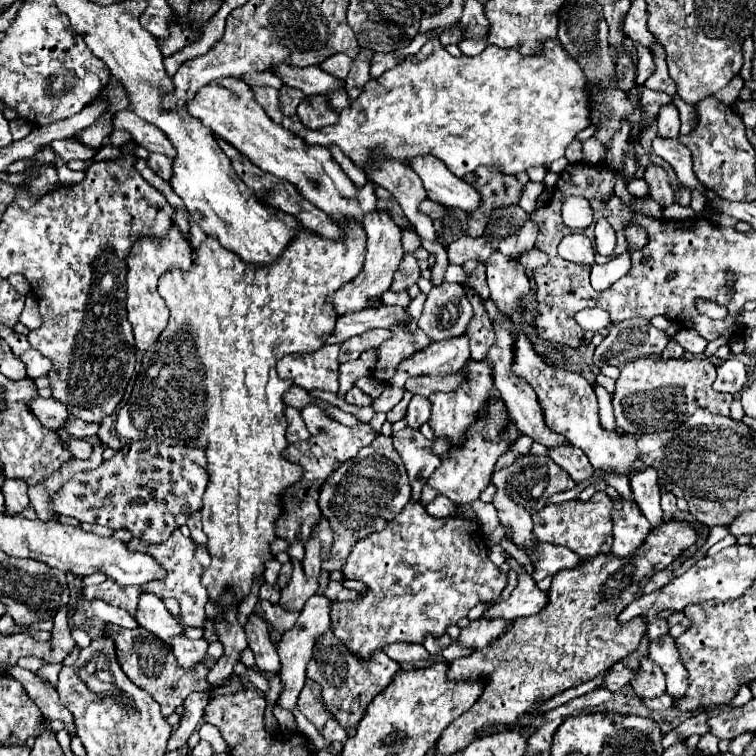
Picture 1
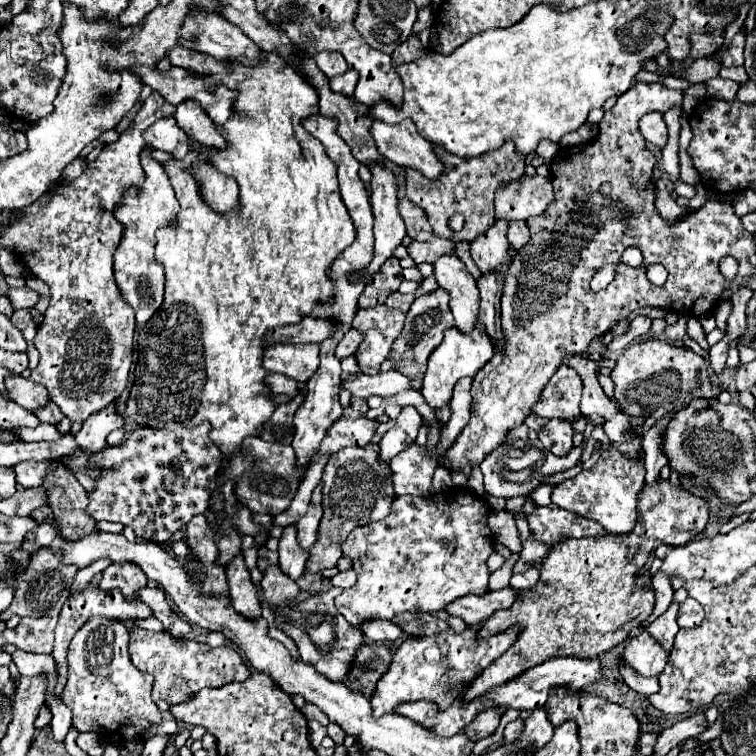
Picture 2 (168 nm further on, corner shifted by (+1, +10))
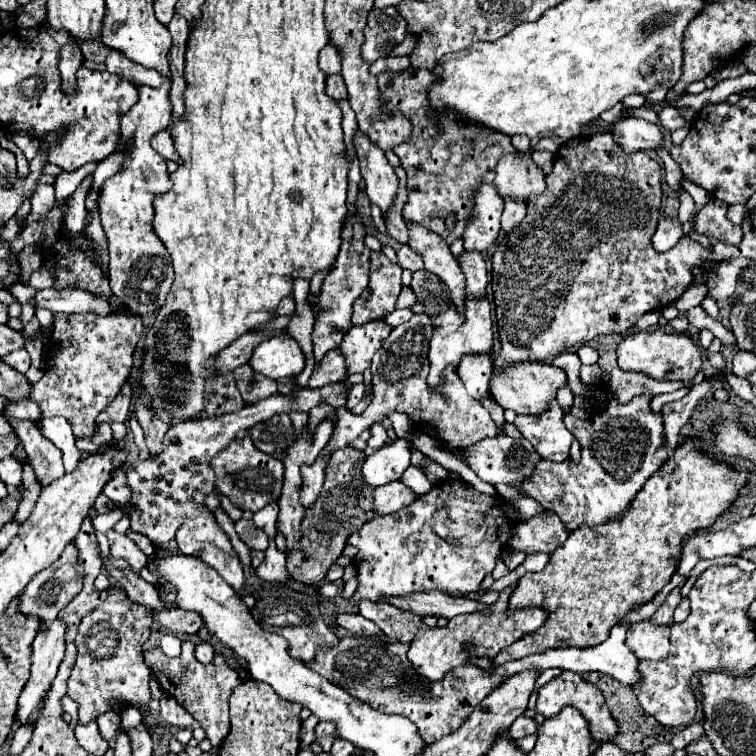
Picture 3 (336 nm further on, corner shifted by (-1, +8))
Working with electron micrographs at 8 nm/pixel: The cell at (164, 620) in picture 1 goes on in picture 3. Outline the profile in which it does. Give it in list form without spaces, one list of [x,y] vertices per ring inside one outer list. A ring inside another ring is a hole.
[[[110,530],[106,534],[106,538],[110,542],[110,552],[116,554],[118,558],[124,558],[126,562],[130,562],[132,570],[138,570],[140,572],[140,568],[146,566],[146,554],[128,536]]]

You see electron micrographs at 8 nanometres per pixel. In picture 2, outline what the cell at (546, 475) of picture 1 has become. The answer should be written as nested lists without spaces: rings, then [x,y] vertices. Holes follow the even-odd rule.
[[[516,440],[512,444],[502,444],[502,448],[496,448],[486,456],[486,460],[480,464],[480,470],[484,474],[484,486],[490,496],[502,496],[502,498],[514,498],[514,496],[530,496],[546,478],[570,470],[576,464],[580,464],[582,452],[586,444],[572,448],[566,456],[554,456],[550,450],[542,446],[540,440]]]

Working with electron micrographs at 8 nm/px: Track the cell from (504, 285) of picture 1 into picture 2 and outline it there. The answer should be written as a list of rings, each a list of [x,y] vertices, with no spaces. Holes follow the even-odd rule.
[[[496,220],[494,228],[490,228],[486,236],[478,236],[478,240],[470,244],[472,258],[484,274],[494,272],[496,268],[500,268],[510,260],[510,244],[506,240],[506,230],[508,224]]]

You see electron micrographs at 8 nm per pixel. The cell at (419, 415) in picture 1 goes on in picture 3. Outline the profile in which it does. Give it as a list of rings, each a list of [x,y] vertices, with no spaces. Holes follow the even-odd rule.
[[[396,440],[386,450],[370,454],[362,466],[362,478],[372,488],[394,482],[410,466],[410,448],[406,440]]]

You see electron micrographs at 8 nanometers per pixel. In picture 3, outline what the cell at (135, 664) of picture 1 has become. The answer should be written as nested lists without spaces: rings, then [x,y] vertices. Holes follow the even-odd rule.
[[[188,640],[182,644],[182,656],[180,658],[168,658],[160,648],[146,650],[144,660],[148,662],[148,668],[152,670],[156,682],[162,686],[162,690],[176,698],[178,704],[182,704],[194,720],[206,730],[206,738],[212,742],[214,748],[220,748],[224,738],[228,736],[228,698],[232,690],[242,682],[236,668],[228,664],[224,656],[216,656],[210,664],[200,664],[194,658],[194,644]],[[218,662],[218,666],[216,666]]]

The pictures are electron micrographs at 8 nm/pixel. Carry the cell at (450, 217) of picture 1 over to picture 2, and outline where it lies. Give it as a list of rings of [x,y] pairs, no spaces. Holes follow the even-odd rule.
[[[402,198],[398,202],[400,208],[400,216],[406,222],[406,232],[414,238],[414,240],[430,240],[432,238],[432,226],[428,222],[426,212],[416,206],[410,198]]]

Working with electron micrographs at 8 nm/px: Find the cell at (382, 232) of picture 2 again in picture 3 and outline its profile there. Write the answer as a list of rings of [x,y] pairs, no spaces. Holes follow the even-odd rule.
[[[356,130],[352,142],[356,148],[356,156],[360,160],[362,178],[366,182],[366,194],[370,202],[378,204],[382,212],[386,212],[392,206],[398,188],[394,168],[388,164],[384,152],[374,142],[370,142],[370,138],[364,132]]]

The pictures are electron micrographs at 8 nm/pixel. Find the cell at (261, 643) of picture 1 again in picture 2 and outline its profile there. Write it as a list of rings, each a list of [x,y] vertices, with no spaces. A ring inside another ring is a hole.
[[[236,556],[226,566],[226,576],[230,578],[232,608],[248,620],[262,618],[262,608],[260,608],[260,600],[258,600],[258,594],[256,594],[256,586],[250,580],[250,572],[244,566],[242,556]]]

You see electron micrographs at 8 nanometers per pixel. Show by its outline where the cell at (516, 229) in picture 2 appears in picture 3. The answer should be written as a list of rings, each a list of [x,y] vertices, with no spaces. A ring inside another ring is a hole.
[[[506,198],[504,200],[504,212],[502,212],[502,230],[512,230],[514,226],[518,226],[522,220],[524,220],[524,214],[526,214],[526,206],[520,206],[520,200],[512,200],[512,198]]]

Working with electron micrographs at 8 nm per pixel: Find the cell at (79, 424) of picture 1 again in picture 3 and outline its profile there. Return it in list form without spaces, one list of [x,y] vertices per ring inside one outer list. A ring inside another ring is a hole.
[[[30,400],[6,402],[2,414],[8,418],[18,418],[18,420],[38,420],[40,418],[40,410]]]

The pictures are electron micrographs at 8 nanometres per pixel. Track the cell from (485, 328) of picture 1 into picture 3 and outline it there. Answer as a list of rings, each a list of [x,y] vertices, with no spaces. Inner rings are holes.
[[[406,222],[406,226],[408,226],[406,246],[410,246],[416,254],[420,254],[424,268],[428,272],[438,274],[446,282],[446,286],[452,292],[454,304],[460,308],[464,304],[466,282],[464,282],[464,274],[462,274],[456,258],[452,256],[450,248],[448,248],[448,242],[416,222]]]

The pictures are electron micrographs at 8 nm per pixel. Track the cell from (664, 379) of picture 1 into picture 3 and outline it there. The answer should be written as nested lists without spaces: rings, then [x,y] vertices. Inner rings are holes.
[[[640,330],[618,344],[618,366],[622,370],[642,372],[654,380],[692,380],[702,366],[700,348],[684,334],[666,334],[660,330]]]

